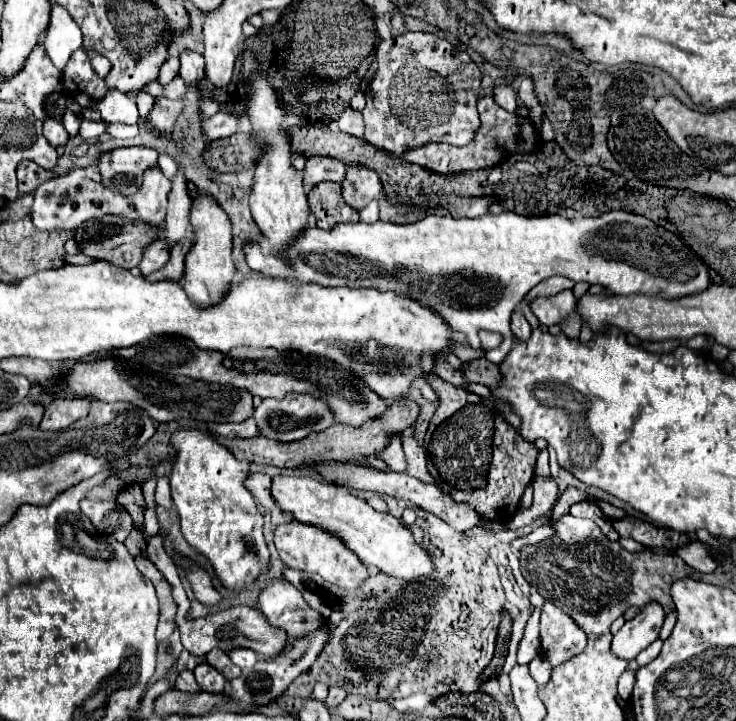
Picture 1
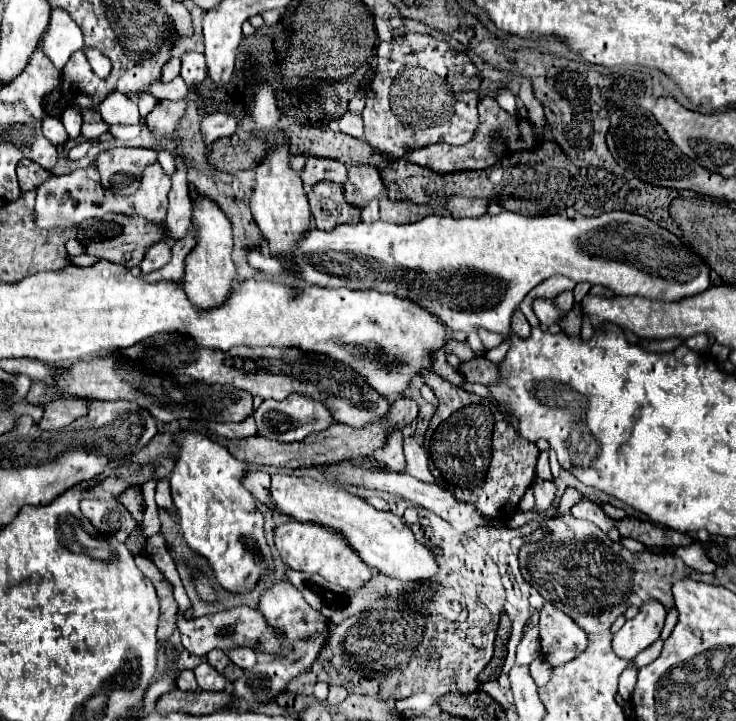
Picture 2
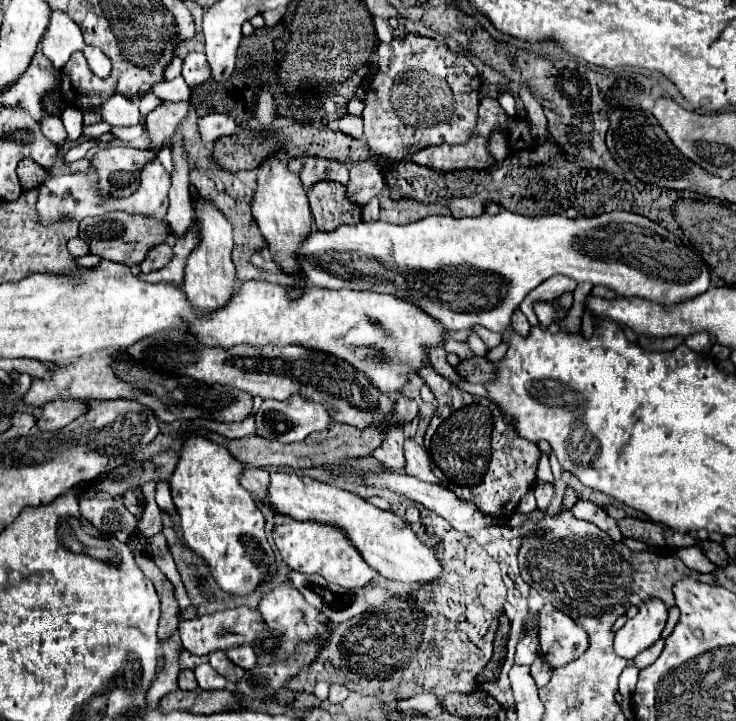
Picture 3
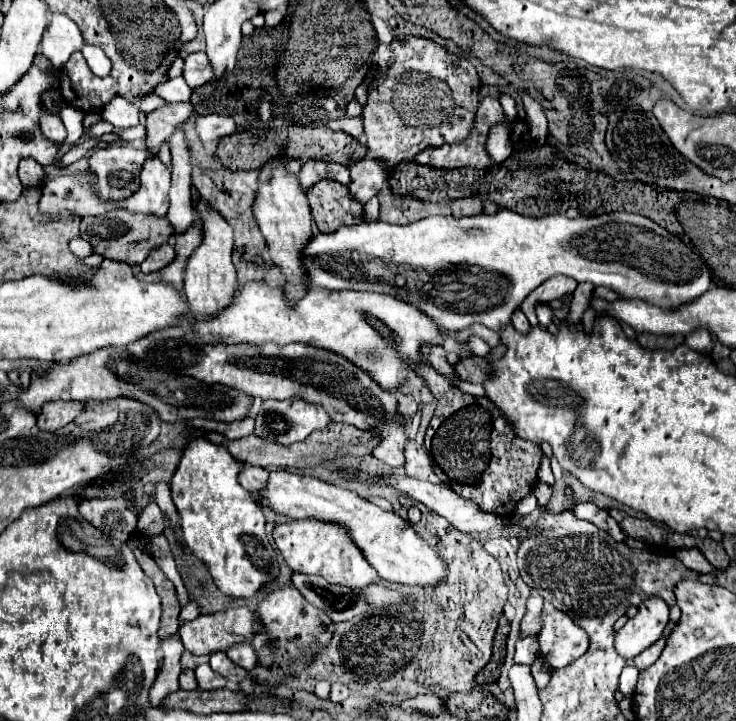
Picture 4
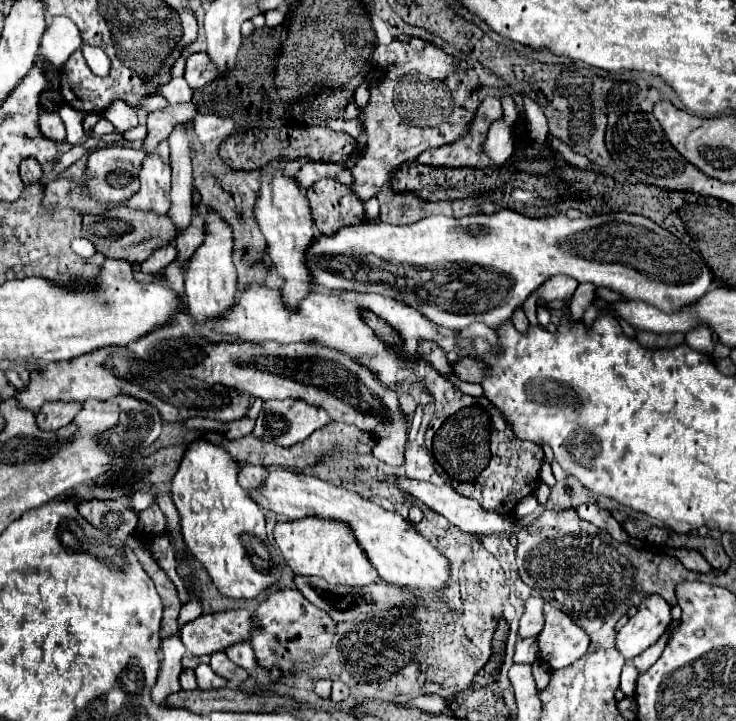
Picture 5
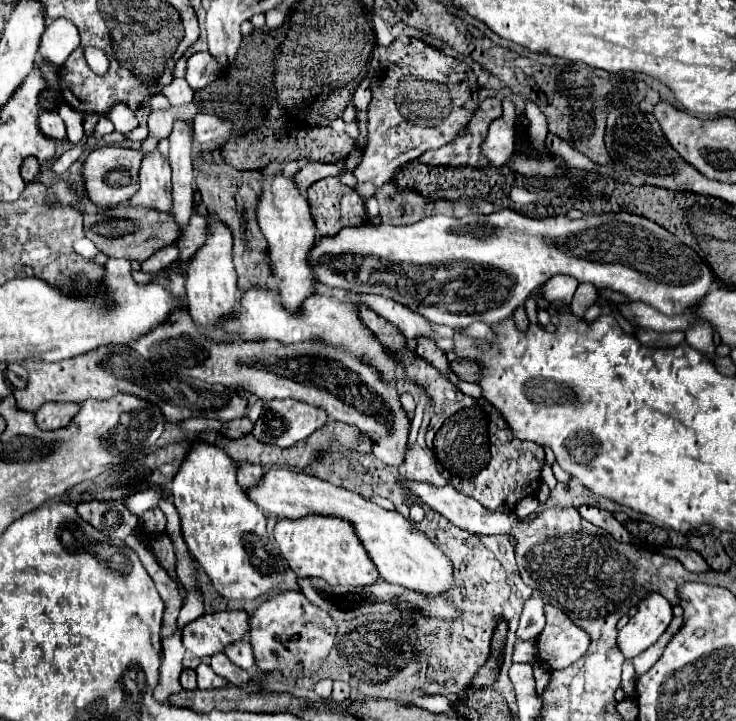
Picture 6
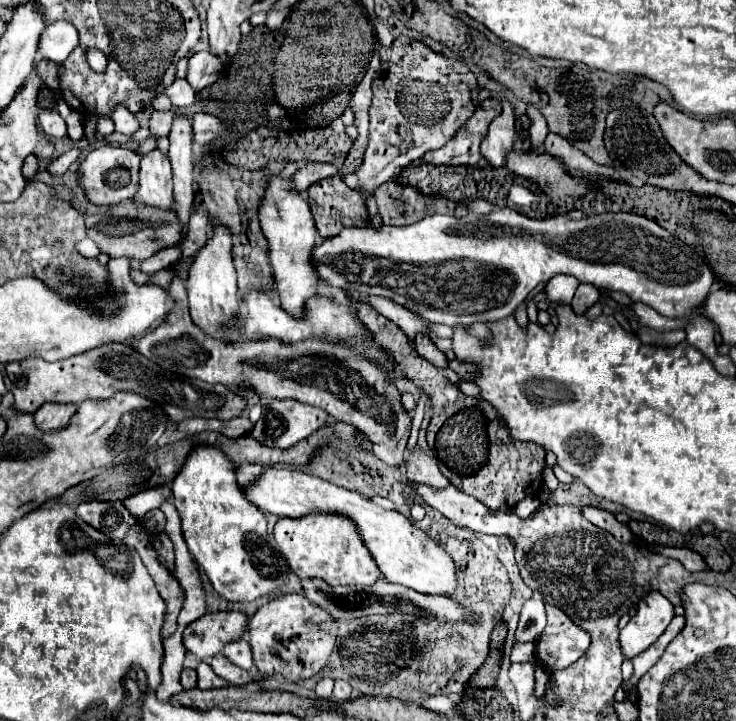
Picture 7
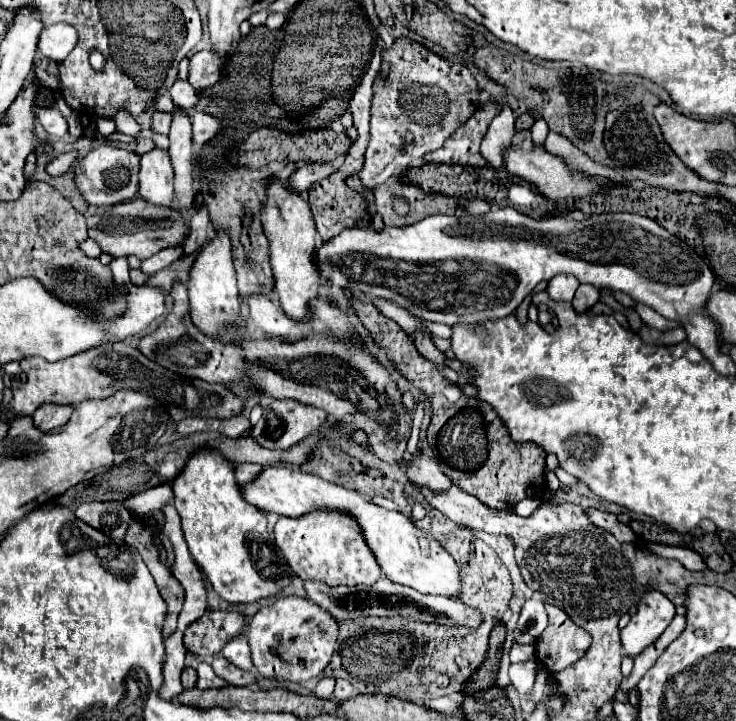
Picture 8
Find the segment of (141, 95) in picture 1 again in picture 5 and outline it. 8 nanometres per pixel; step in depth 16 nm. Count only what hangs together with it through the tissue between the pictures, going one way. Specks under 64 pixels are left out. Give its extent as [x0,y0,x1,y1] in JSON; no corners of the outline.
[140,94,168,112]

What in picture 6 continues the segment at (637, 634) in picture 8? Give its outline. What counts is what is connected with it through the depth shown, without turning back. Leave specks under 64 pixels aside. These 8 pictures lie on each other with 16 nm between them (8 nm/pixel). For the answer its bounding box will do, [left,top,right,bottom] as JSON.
[618,592,672,658]

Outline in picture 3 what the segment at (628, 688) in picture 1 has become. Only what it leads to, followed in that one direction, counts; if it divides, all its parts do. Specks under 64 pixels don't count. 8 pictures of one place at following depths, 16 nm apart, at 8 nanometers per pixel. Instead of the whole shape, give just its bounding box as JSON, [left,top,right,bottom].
[620,662,638,698]

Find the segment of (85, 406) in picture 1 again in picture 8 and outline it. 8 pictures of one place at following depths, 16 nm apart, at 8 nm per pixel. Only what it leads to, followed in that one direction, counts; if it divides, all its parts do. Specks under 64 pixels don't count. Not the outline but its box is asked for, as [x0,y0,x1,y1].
[32,404,72,430]

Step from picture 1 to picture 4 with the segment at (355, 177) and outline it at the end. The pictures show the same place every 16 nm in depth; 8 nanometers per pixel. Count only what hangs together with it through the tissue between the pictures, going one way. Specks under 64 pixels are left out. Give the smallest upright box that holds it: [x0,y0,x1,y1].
[348,36,480,204]

